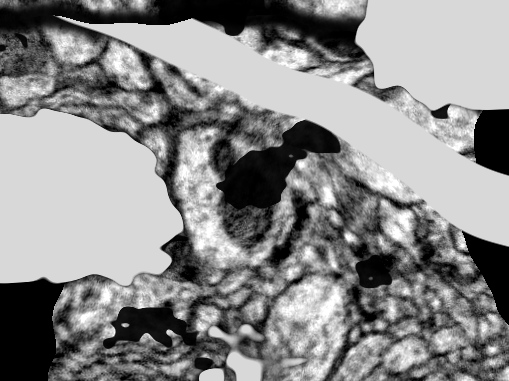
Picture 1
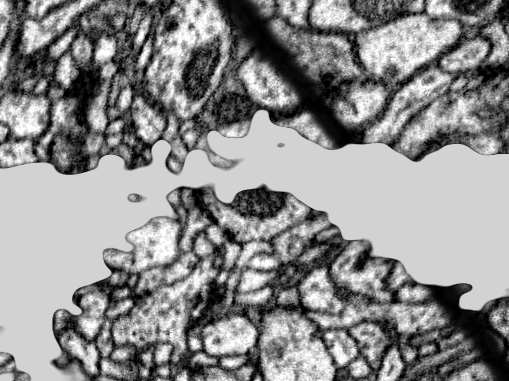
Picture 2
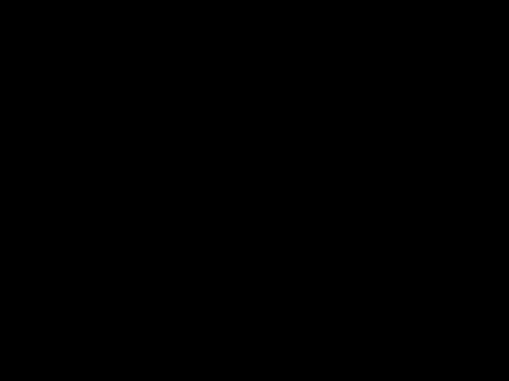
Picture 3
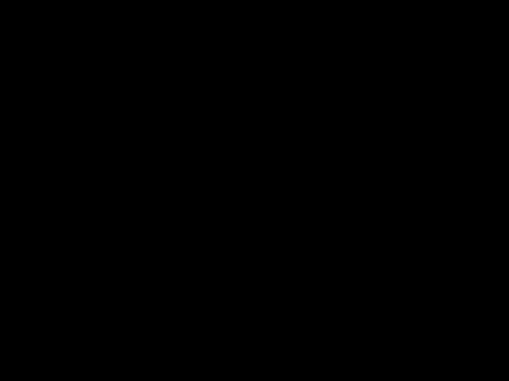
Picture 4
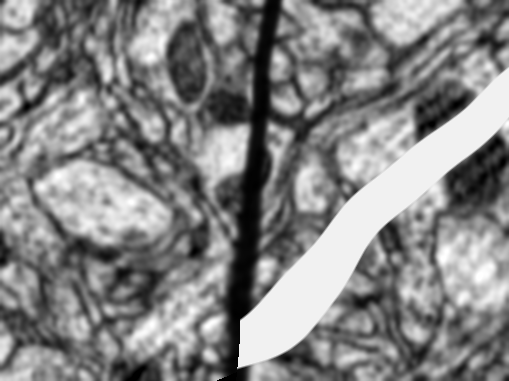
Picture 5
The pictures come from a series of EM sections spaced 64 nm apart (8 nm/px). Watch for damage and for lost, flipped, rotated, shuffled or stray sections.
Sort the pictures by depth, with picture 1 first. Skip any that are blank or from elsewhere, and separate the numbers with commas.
1, 2, 5

